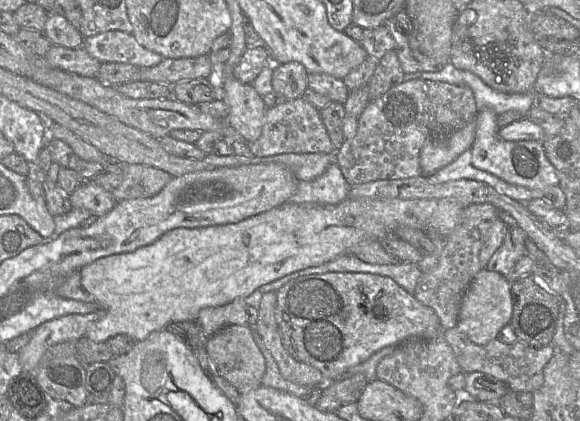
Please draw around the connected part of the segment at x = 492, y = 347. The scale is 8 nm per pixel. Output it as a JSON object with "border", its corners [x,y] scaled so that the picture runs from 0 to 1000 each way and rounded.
{"border":[[[788,779],[767,784],[762,796],[778,824],[795,884],[810,888],[829,884],[845,891],[871,910],[879,926],[921,933],[938,910],[938,874],[959,836],[959,827],[948,817],[934,827],[921,827],[900,810],[881,817],[848,808],[840,819],[828,822],[812,812],[802,793]]]}

